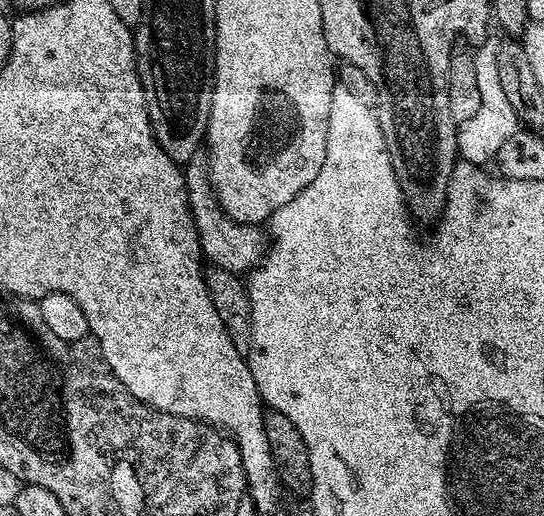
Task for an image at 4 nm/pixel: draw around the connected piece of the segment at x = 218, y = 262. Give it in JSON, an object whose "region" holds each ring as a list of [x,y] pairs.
{"region":[[[195,157],[193,161],[185,164],[184,174],[188,205],[194,218],[198,243],[202,247],[203,256],[207,260],[210,259],[209,262],[213,266],[231,271],[233,275],[241,276],[243,273],[253,271],[261,264],[268,250],[268,239],[263,228],[258,225],[238,223],[235,219],[226,216],[214,192],[214,186],[210,180],[210,169],[205,158]]]}

